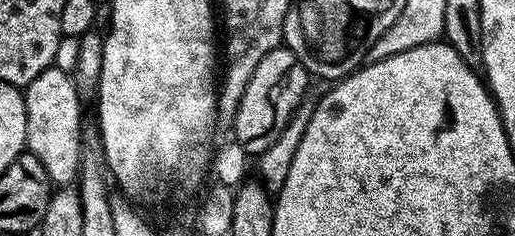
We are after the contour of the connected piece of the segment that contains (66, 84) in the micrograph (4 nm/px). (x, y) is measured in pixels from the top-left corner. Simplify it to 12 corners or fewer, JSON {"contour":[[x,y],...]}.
{"contour":[[54,66],[25,85],[26,151],[55,186],[78,181],[83,112]]}

